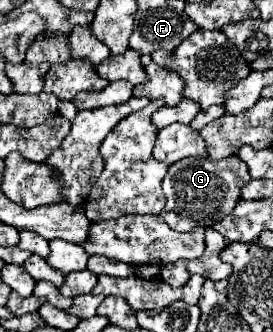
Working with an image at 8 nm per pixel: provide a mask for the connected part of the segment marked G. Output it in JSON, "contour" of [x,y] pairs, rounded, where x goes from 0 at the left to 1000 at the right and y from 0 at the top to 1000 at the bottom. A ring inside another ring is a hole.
{"contour":[[[864,467],[777,485],[681,473],[645,485],[608,533],[593,539],[593,575],[608,587],[608,623],[586,642],[593,660],[637,696],[703,696],[718,684],[777,684],[821,648],[850,642],[864,605],[879,599],[879,569],[916,545],[908,503]]]}

